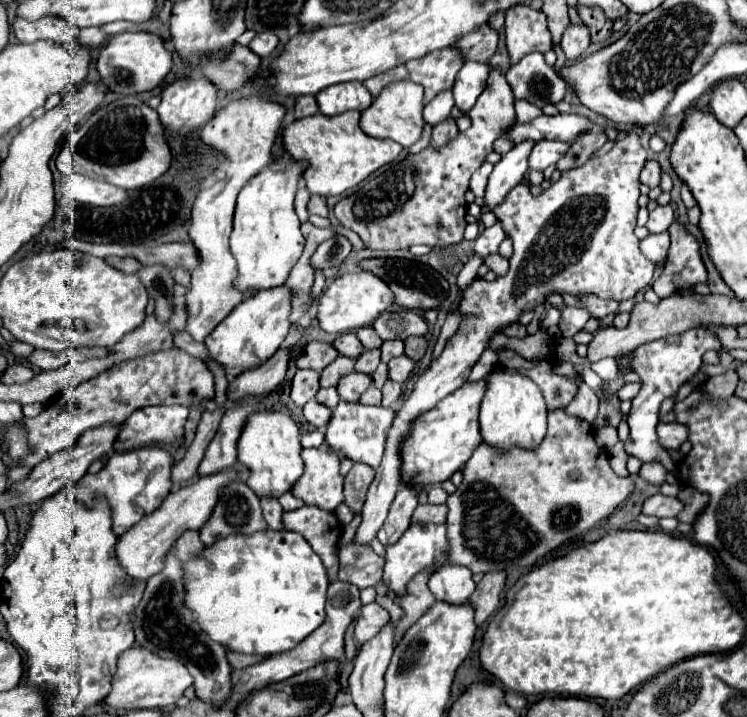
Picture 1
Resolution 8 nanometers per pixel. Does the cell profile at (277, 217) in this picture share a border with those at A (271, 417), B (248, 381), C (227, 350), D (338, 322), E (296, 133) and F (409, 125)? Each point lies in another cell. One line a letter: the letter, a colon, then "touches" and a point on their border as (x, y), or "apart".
A: apart
B: apart
C: touches (269, 288)
D: apart
E: touches (306, 168)
F: apart

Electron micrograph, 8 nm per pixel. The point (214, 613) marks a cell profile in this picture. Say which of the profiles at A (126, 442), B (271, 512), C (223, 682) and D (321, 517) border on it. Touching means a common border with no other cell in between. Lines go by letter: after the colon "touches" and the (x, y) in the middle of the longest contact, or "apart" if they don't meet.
A: apart
B: touches (273, 529)
C: touches (191, 611)
D: touches (311, 548)

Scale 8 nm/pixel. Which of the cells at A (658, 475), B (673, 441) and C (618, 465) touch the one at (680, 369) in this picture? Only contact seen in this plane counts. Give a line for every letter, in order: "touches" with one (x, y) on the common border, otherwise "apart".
A: touches (658, 462)
B: touches (656, 438)
C: touches (625, 449)

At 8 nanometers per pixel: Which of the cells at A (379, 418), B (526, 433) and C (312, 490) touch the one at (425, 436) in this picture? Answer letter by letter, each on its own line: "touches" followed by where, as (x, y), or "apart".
A: apart
B: touches (479, 409)
C: apart

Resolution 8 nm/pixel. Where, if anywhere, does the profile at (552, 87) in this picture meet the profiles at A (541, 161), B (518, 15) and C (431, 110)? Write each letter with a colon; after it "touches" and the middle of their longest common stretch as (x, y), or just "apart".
A: apart
B: touches (527, 54)
C: apart

